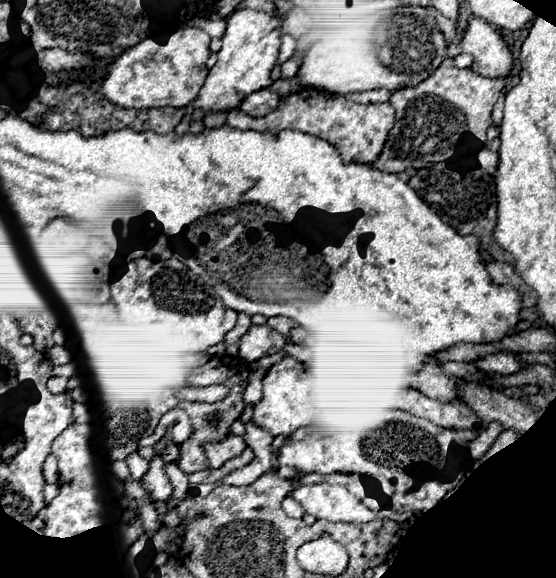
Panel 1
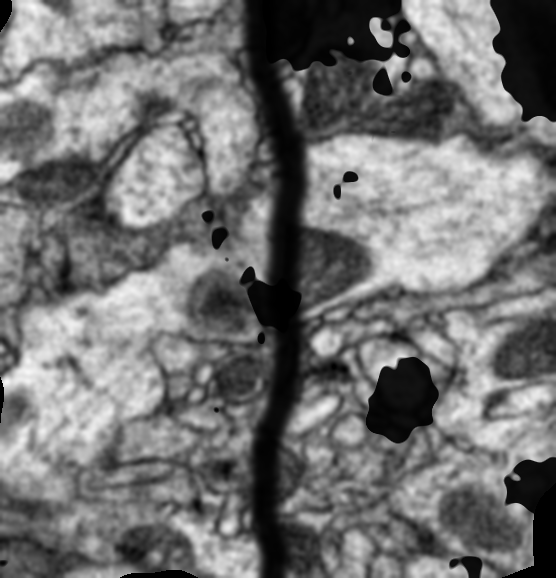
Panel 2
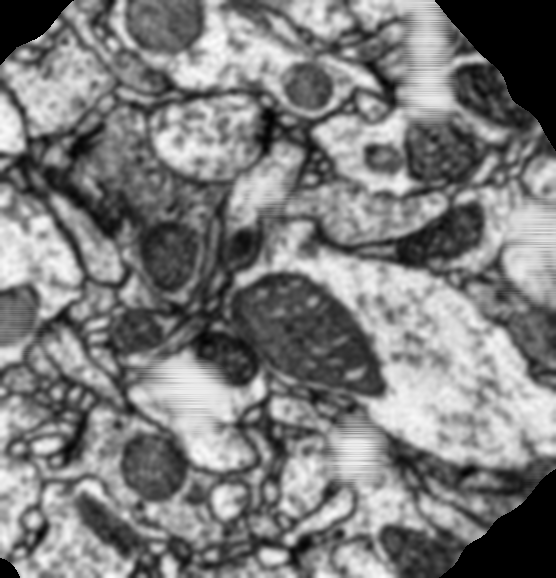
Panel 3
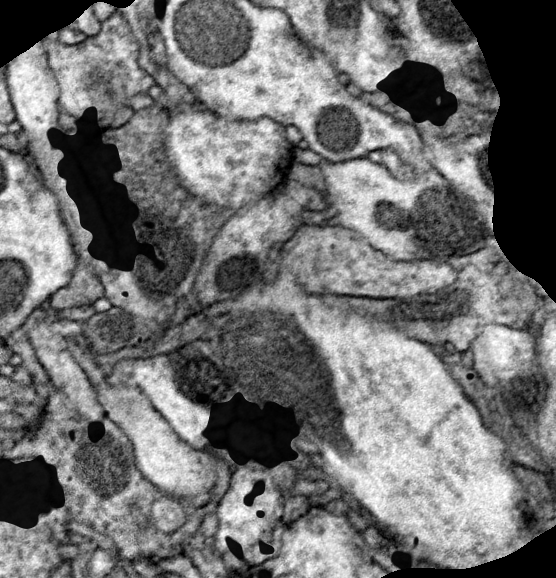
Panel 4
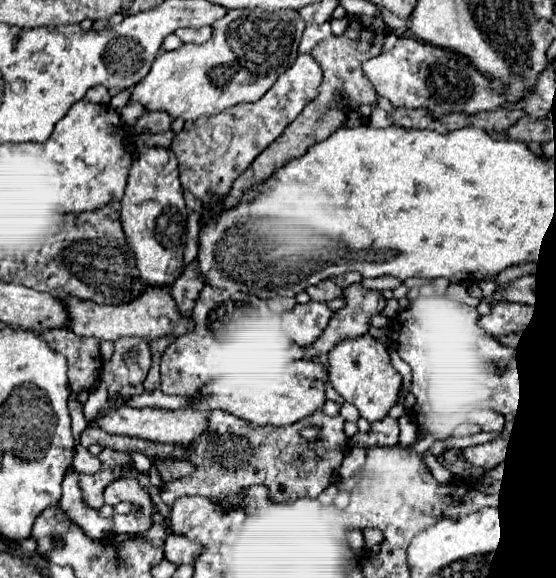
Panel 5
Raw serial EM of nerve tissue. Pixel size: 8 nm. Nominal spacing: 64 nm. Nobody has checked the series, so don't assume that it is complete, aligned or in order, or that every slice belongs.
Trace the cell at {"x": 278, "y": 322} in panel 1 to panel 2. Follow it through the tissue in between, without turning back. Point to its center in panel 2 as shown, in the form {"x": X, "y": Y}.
{"x": 335, "y": 315}

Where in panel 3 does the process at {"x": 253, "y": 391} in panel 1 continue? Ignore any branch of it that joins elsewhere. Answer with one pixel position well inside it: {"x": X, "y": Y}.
{"x": 270, "y": 492}

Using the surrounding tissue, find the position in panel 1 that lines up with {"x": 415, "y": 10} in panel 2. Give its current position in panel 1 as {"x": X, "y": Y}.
{"x": 516, "y": 109}

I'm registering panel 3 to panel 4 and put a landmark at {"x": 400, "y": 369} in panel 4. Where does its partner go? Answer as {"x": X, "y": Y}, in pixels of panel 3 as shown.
{"x": 423, "y": 306}

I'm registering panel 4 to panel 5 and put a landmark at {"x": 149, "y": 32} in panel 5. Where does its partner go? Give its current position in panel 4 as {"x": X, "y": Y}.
{"x": 373, "y": 134}

